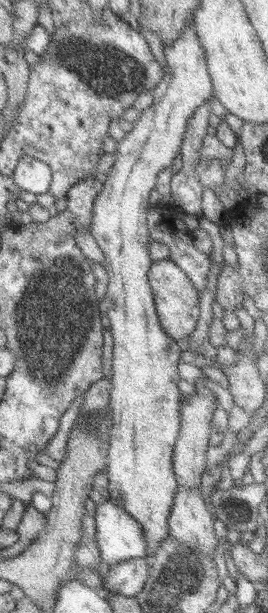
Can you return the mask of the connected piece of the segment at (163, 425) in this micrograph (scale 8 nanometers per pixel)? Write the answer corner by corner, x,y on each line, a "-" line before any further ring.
189,22
189,25
185,25
185,27
181,29
181,35
177,35
177,39
171,41
171,43
167,43
167,45
163,45
162,48
165,59
165,68
162,71
162,76
159,78
158,83
151,90
151,94
153,96
152,103
149,107
139,112
137,120
132,122
133,126
130,132
123,133
119,136
116,135
116,149
113,152
115,154
115,160
112,162
112,164
110,164
109,170
105,172
105,181
102,182
101,191
99,194
97,194
97,197
93,202
90,226
88,227
89,235
94,239
98,245
98,248
101,250
102,256
104,257
102,268
107,274
108,283
104,297
101,299
101,301
103,308
106,311
107,318
109,319
108,329
110,331
110,336
112,337
113,347
111,357
112,373
109,389
111,426
109,426
109,430
107,430
108,451
106,452
105,467
107,479
107,499
113,501
113,503
117,503
117,505
119,505
119,507
125,511
125,514
133,517
133,519
135,519
135,521
141,525
141,529
143,529
143,537
145,537
145,545
147,545
147,554
145,554
145,558
147,558
147,560
149,560
149,555
153,555
153,553
155,553
155,549
159,547
159,543
161,543
163,539
167,538
167,517
169,514
169,509
171,508
173,494
175,494
175,490
178,488
172,472
171,452
173,452
173,444
175,442
175,438
177,438
179,430
178,406
181,400
181,393
177,389
177,382
179,381
177,365
181,361
179,358
181,349
178,347
178,344
175,341
169,338
169,336
165,335
165,332
163,332
161,326
158,324
155,314
153,296
147,281
147,272
152,264
152,261
149,259
147,253
147,248
150,244
150,237
146,228
146,207
148,206
148,202
154,199
153,189
155,186
157,173
159,173
159,171
163,171
163,169
171,165
171,162
174,160
176,155
180,154
181,139
183,139
183,131
185,131
185,123
187,123
187,119
191,117
191,113
193,113
193,109
197,108
197,105
200,105
203,103
203,101
205,101
205,99
209,99
212,96
210,78
207,74
205,64
205,51
203,51
203,47
201,47
199,39
197,39
197,33
195,33
195,31
193,31
193,27
191,27
191,22

